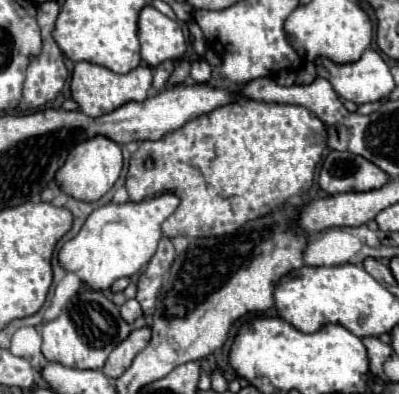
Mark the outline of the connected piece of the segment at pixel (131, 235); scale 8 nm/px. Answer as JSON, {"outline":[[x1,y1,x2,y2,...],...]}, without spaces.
{"outline":[[161,193,139,203,107,203,95,209,77,237,69,239,59,251,59,265,77,273,85,285,97,291,105,291,119,277,131,277,139,273,155,255,157,243,163,237,163,221,179,207,179,197,175,193]]}

